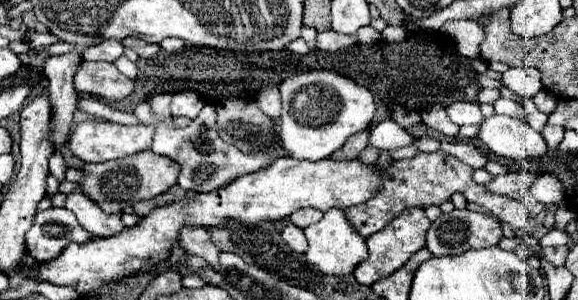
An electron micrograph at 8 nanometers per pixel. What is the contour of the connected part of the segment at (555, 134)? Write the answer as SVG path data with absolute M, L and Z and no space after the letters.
M544 125L542 127L542 131L540 131L540 135L544 137L544 141L546 141L546 145L550 147L550 149L554 149L556 145L560 145L560 141L562 141L562 127L552 127L552 125Z

